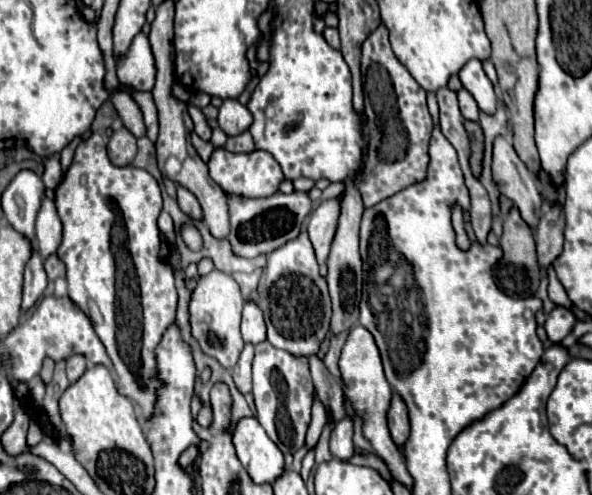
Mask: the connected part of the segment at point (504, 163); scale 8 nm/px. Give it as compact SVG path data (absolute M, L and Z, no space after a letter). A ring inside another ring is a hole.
M497 137L493 143L493 179L501 193L517 205L523 221L535 231L541 217L541 195L533 173L527 171L505 137Z

